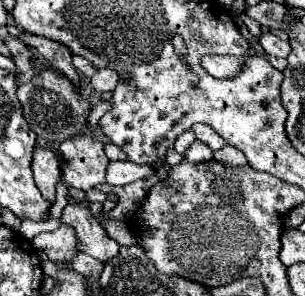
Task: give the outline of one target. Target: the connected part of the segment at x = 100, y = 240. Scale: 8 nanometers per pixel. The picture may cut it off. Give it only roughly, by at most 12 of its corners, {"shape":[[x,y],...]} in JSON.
{"shape":[[70,188],[76,204],[60,222],[72,222],[80,250],[100,262],[112,260],[120,244],[108,238],[90,214],[82,190]]}

